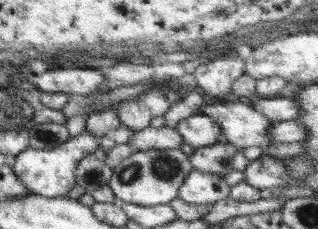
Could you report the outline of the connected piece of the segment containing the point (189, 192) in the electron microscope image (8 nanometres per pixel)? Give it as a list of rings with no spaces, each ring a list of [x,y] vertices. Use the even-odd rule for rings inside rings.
[[[194,169],[179,189],[178,198],[188,204],[208,207],[229,198],[230,193],[231,187],[226,183],[225,175],[202,173]]]

